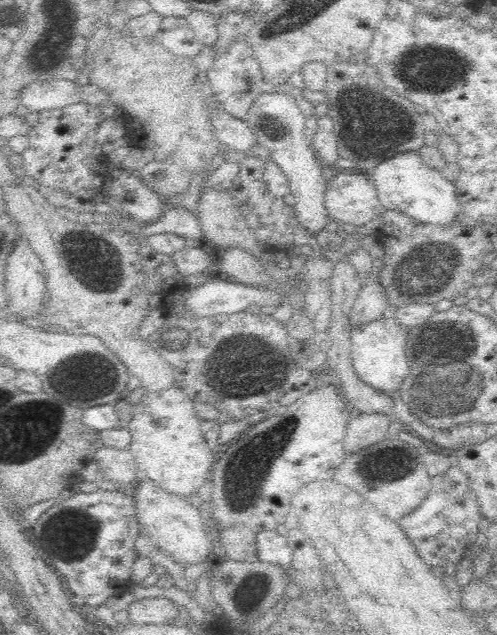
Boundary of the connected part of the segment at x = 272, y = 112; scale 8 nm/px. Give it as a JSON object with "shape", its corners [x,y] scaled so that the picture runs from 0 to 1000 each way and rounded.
{"shape":[[[590,135],[557,142],[537,140],[505,164],[491,189],[511,209],[533,249],[547,250],[584,285],[586,306],[594,310],[592,332],[600,351],[626,369],[650,373],[654,357],[664,353],[654,329],[654,299],[660,272],[632,246],[622,213],[628,191],[610,183],[592,156]]]}

